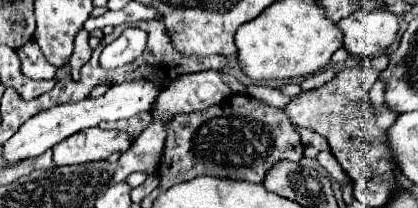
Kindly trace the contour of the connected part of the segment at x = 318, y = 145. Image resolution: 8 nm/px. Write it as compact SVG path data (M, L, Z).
M299 129L299 133L303 137L303 145L311 145L311 147L315 147L319 151L329 151L329 143L323 141L323 137L319 133L315 133L311 129Z

